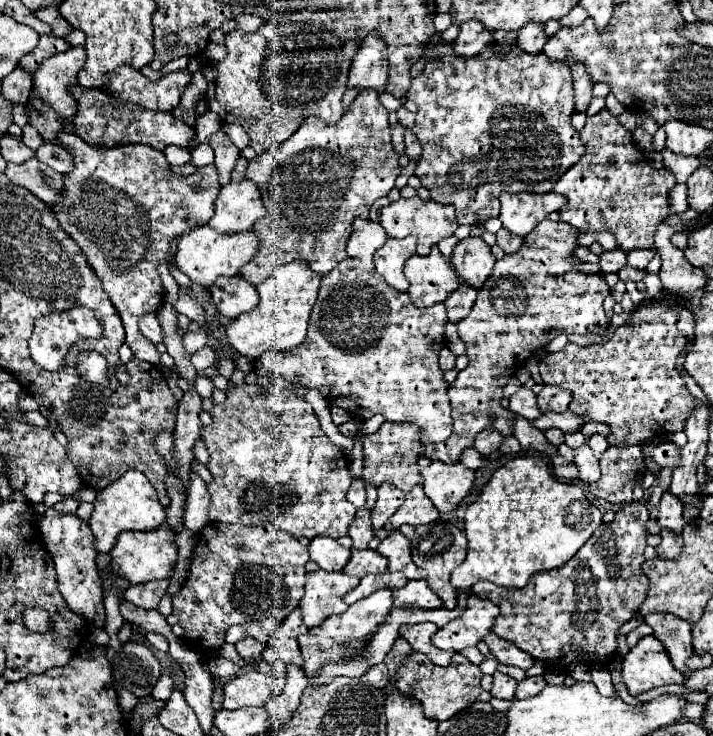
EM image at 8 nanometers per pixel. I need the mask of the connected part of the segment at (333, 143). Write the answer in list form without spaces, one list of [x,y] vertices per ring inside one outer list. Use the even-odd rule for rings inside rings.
[[[376,92],[358,94],[352,108],[334,126],[324,124],[320,118],[306,118],[292,138],[248,162],[246,178],[258,186],[266,216],[252,228],[258,236],[258,252],[238,272],[238,276],[256,286],[258,282],[264,282],[278,266],[298,258],[306,260],[316,274],[328,274],[340,260],[346,258],[346,242],[352,234],[352,222],[356,218],[368,220],[370,206],[378,198],[388,196],[398,174],[400,166],[398,154],[392,148],[388,112],[380,104]]]

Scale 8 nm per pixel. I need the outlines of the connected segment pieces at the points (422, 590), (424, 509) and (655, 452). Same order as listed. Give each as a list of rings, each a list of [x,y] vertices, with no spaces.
[[[424,578],[410,580],[404,588],[392,590],[392,600],[396,608],[442,608],[442,600],[428,588]]]
[[[422,486],[414,488],[406,494],[404,504],[394,513],[387,522],[391,530],[398,530],[403,524],[420,526],[438,520],[438,510],[426,498]]]
[[[658,442],[654,446],[648,446],[648,444],[642,444],[642,450],[646,456],[654,458],[658,464],[662,464],[664,468],[673,467],[676,468],[681,462],[680,448],[673,442]]]

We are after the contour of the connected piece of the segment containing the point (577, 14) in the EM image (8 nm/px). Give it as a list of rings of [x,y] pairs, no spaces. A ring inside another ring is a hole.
[[[576,6],[576,8],[572,8],[572,10],[570,10],[570,14],[568,14],[568,16],[564,16],[564,18],[560,20],[560,26],[576,28],[576,26],[580,26],[586,18],[588,18],[588,16],[586,16],[586,10],[584,10],[582,6]]]

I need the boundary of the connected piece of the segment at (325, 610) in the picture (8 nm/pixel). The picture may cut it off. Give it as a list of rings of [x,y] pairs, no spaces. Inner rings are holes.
[[[316,570],[308,572],[306,594],[302,598],[300,610],[308,628],[320,626],[328,616],[342,614],[348,604],[344,596],[358,586],[358,578],[346,576],[344,572],[326,572]]]

